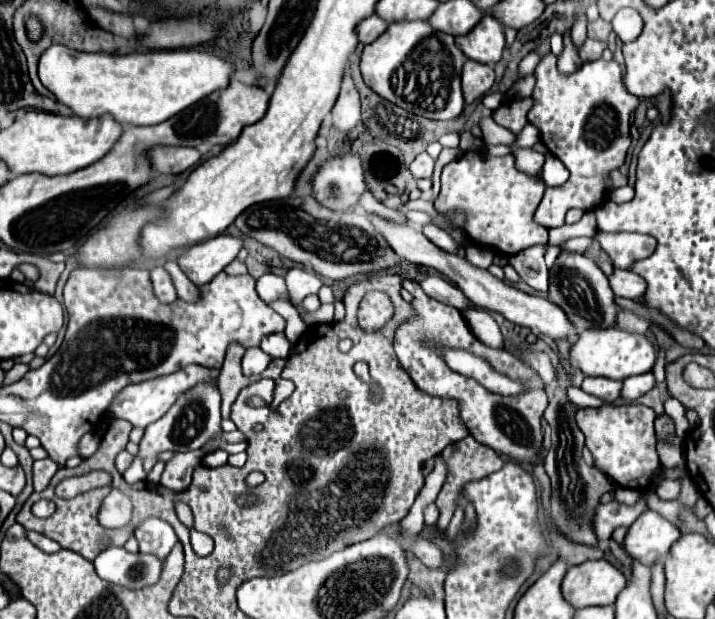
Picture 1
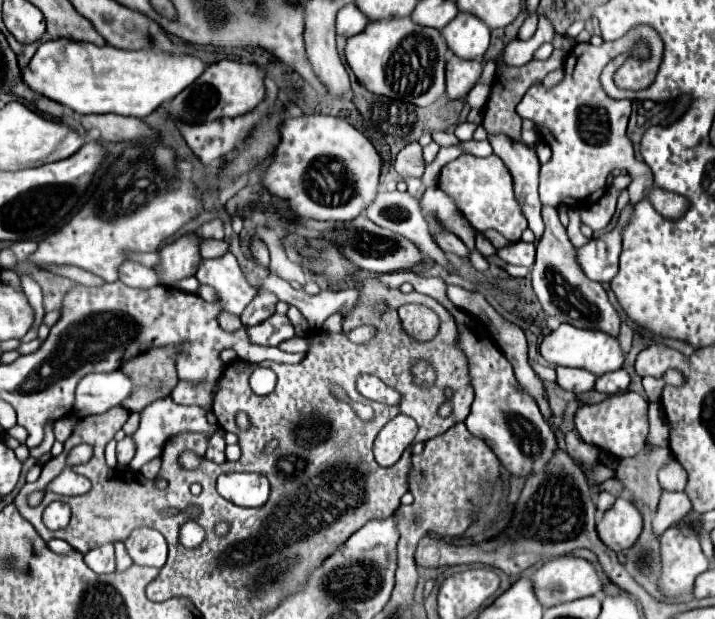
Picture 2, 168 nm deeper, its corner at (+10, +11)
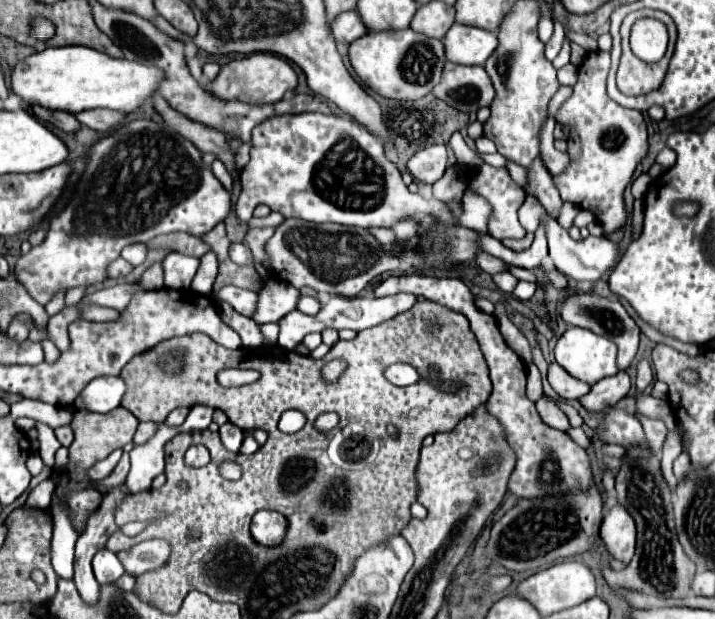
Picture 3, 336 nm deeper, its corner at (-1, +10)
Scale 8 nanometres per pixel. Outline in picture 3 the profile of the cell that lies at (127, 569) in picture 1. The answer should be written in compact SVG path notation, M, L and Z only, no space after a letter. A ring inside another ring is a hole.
M99 549L93 557L93 573L99 583L113 583L125 573L125 569L115 553L107 549Z

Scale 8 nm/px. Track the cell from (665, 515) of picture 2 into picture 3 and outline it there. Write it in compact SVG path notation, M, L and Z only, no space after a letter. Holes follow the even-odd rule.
M671 431L669 435L667 435L667 439L665 439L665 445L663 445L663 457L661 457L661 473L663 473L663 477L665 477L665 481L667 481L667 485L669 485L669 489L675 493L675 489L677 489L677 479L675 479L675 475L673 475L673 471L671 471L671 465L673 465L673 461L681 455L681 435L679 433L675 433L675 431Z

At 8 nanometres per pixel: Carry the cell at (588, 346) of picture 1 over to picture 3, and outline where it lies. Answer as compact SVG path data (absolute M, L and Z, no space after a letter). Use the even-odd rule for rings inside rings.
M569 327L557 339L555 359L567 373L571 373L573 377L577 377L581 381L587 381L591 385L601 381L601 379L605 379L605 377L611 377L611 375L619 373L619 367L617 367L617 345L613 341L609 341L607 337L595 335L595 333L587 331L587 329L581 329L581 327Z

